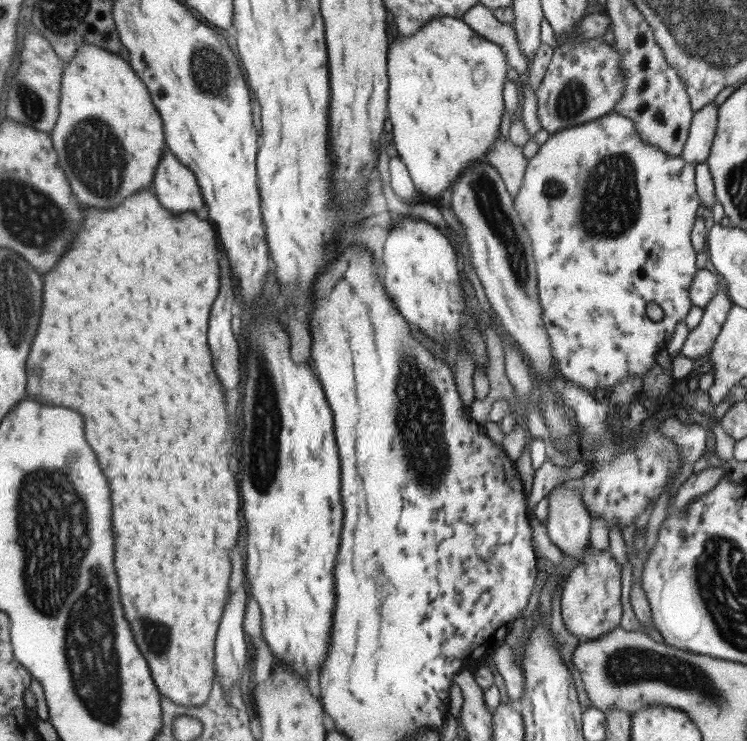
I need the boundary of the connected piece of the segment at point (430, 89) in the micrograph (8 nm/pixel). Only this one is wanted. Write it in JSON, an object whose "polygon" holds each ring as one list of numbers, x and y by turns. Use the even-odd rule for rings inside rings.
{"polygon":[[439,17,437,19,429,20,427,24,423,24,423,28,419,28,413,36,395,36,395,40,388,43,386,50,386,76,388,78,388,91,386,102,386,117,391,122,393,133,393,146,395,146,396,154,401,162,406,166,409,176,414,184,414,187,419,193,427,198,442,198,450,187,451,183,460,175,460,172,468,167,469,163,475,161,486,160,486,152,490,146,495,143,495,138,499,136,499,119,503,110,504,103,501,94,501,85,507,81,505,78,507,70,509,69,506,62,506,57,503,56,499,45,493,44,492,41,487,41,464,24,460,19,451,17]]}

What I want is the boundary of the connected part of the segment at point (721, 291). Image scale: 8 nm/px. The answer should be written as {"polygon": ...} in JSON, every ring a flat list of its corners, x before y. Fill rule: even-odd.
{"polygon":[[723,278,721,285,718,286,714,297,702,308,702,317,695,328,692,328,684,340,679,354,690,358,697,359,703,354,707,354,719,334,721,325,726,317,726,312,731,306,731,301,725,293,725,284]]}

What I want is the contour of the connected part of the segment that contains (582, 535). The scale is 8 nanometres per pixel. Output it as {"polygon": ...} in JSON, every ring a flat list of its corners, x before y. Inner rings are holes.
{"polygon":[[576,481,559,482,555,484,553,489,547,496,547,519,546,519,546,533,551,541,559,551,567,554,569,558,579,562,584,554,591,550,589,542,589,514,585,512,585,506,581,504,581,496,579,496,579,489]]}

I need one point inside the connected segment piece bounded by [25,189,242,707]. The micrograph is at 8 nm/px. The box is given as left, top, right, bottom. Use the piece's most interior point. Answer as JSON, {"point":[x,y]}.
{"point":[121,339]}

